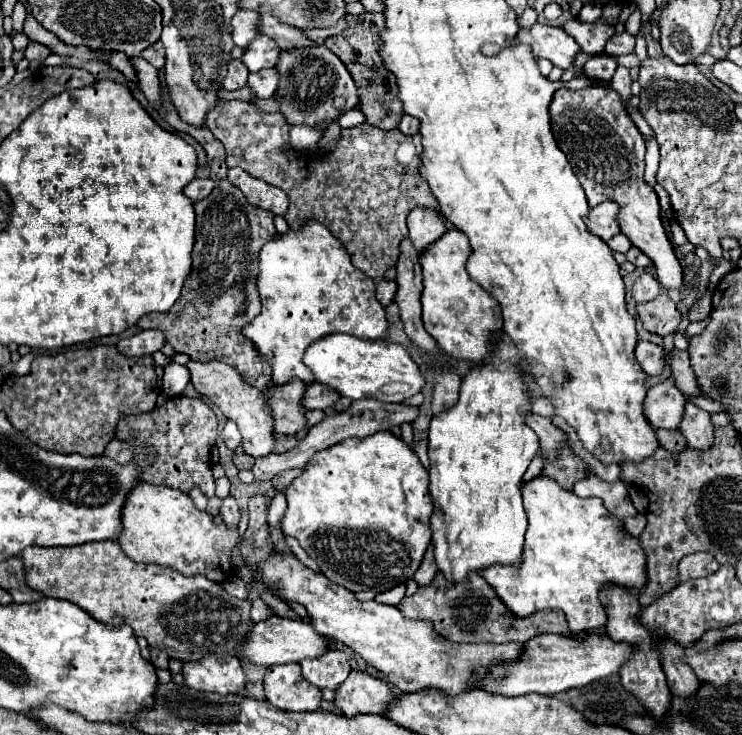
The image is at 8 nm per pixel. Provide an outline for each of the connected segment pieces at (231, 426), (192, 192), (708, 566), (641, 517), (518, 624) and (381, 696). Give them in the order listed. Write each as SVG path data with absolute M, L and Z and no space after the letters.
M227 420L225 426L223 426L223 432L221 432L221 438L223 442L227 444L227 448L235 450L239 444L241 444L241 434L237 430L237 424L233 420Z
M195 178L193 182L189 182L189 184L183 188L183 192L185 192L185 196L191 198L191 200L203 200L203 198L207 198L207 196L211 194L213 188L215 188L215 182L213 182L211 178L205 178L205 180Z
M705 552L689 554L679 562L679 580L691 580L699 576L707 576L719 568L719 562Z
M638 513L634 517L629 517L624 520L624 526L627 528L627 531L635 537L638 537L641 532L644 530L647 524L647 519L644 514Z
M437 574L429 586L423 586L413 596L403 598L397 608L407 618L431 620L437 628L437 634L449 638L451 642L527 642L529 638L545 632L571 636L565 616L555 610L535 612L523 620L515 620L497 598L493 588L479 574L471 574L467 584L449 584L441 574Z
M353 670L335 692L335 706L349 718L357 714L385 716L395 700L397 694L385 680L373 678L371 674L359 670Z

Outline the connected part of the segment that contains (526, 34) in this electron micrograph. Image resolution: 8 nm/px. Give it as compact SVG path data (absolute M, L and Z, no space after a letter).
M539 22L533 28L519 28L513 42L531 46L535 58L547 58L563 70L567 70L573 64L575 54L581 50L563 28L545 26Z

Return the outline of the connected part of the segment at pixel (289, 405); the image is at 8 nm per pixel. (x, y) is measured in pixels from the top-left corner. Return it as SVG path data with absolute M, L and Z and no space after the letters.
M291 380L283 386L273 386L267 390L269 406L273 410L273 430L275 432L291 432L297 434L307 426L307 418L303 414L305 406L301 406L301 398L305 398L305 384L301 380Z

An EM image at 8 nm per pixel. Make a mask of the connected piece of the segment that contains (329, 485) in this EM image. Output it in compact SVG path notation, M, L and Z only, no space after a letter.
M391 432L369 438L347 438L311 458L305 472L285 490L287 512L281 520L283 534L299 540L303 550L319 564L321 572L351 592L387 592L405 584L417 572L431 542L429 516L433 512L429 496L429 472L417 454Z

